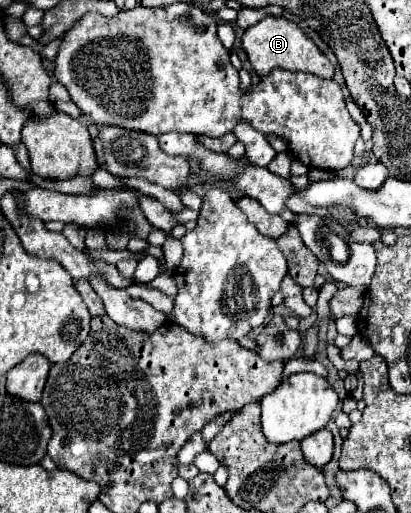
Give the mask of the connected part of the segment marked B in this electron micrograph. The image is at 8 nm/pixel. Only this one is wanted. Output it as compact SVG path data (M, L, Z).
M265 17L263 21L251 25L241 39L241 45L249 57L249 63L253 65L255 73L259 77L269 75L273 69L285 69L291 73L303 71L303 73L311 73L311 75L319 75L323 79L331 79L333 77L333 65L331 61L319 51L319 47L299 29L299 25L295 25L293 21L287 21L283 17Z

